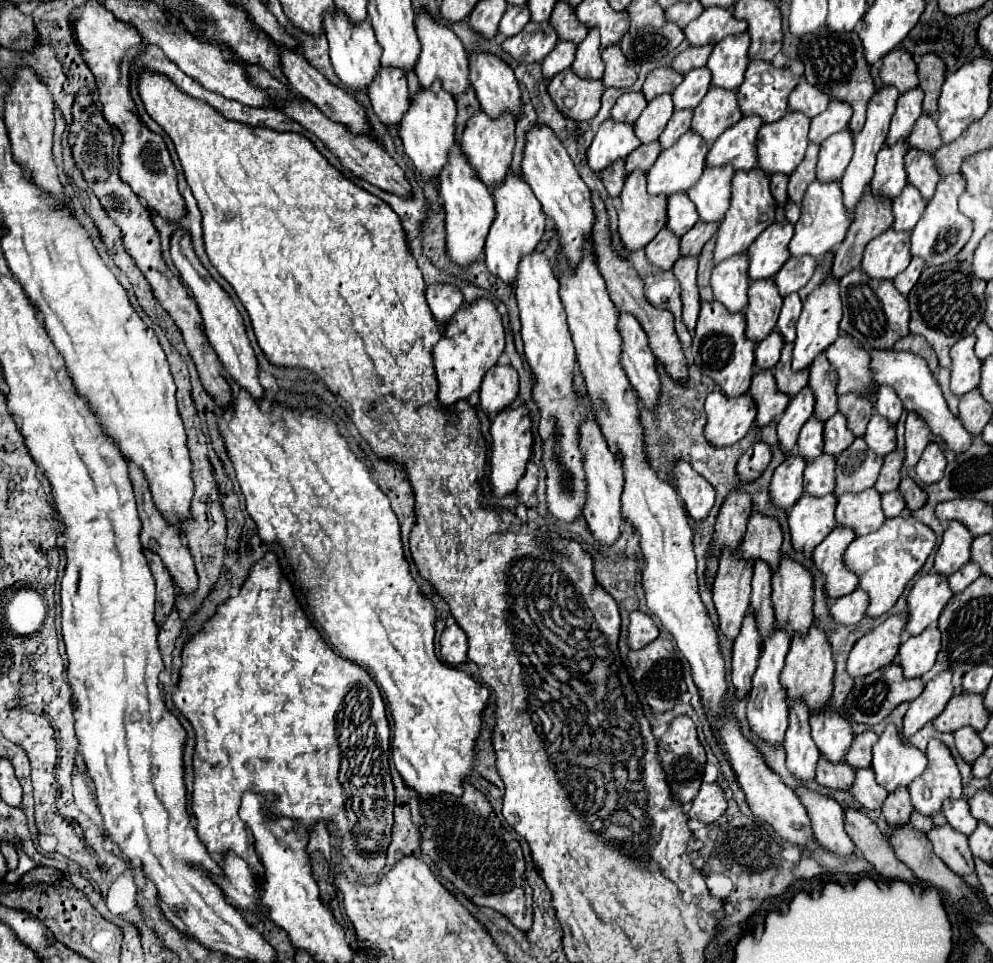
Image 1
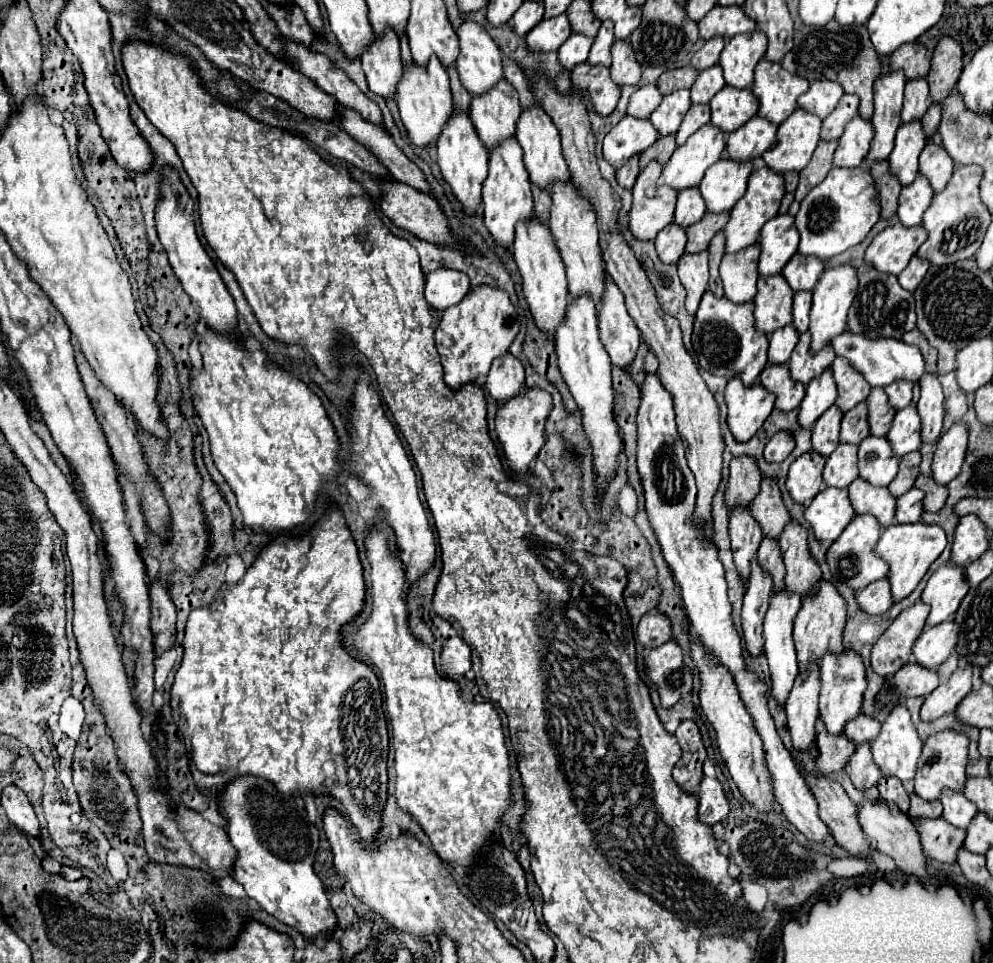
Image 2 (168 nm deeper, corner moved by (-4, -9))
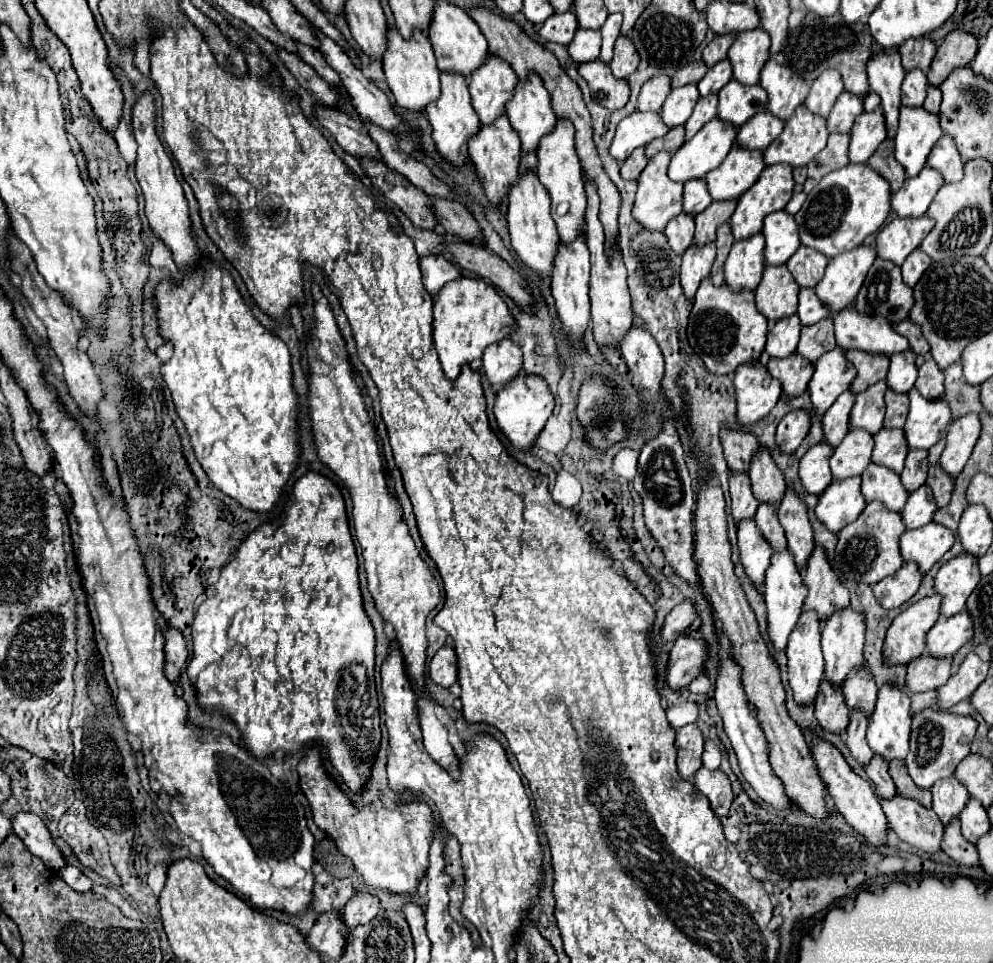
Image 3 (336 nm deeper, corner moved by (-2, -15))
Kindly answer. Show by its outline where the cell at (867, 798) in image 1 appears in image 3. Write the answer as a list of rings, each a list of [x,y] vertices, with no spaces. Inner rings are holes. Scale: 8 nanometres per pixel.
[[[858,709],[850,711],[846,743],[860,765],[868,763],[868,759],[872,759],[872,755],[874,755],[874,751],[868,747],[868,741],[866,741],[866,725],[868,725],[868,719],[866,719],[864,711],[858,711]]]

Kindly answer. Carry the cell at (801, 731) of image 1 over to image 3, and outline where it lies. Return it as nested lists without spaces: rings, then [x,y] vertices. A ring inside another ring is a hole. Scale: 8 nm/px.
[[[804,611],[788,639],[788,681],[798,703],[812,703],[818,693],[820,679],[824,677],[824,659],[820,649],[820,619],[816,611]]]

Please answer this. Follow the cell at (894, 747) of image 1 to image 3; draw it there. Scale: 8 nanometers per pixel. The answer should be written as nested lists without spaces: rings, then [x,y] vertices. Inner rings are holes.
[[[884,683],[878,689],[878,699],[876,699],[874,711],[870,713],[870,719],[868,719],[866,737],[868,737],[872,751],[882,755],[886,761],[906,759],[908,739],[910,739],[910,697],[906,693],[902,693],[894,683]]]

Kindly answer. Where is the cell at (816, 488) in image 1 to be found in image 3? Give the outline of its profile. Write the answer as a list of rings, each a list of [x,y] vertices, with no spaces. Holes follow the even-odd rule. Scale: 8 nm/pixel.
[[[864,429],[850,431],[844,437],[844,441],[836,447],[836,451],[830,459],[830,469],[832,469],[834,479],[862,475],[862,471],[870,463],[872,449],[874,449],[872,433],[868,435],[868,431],[864,431]]]

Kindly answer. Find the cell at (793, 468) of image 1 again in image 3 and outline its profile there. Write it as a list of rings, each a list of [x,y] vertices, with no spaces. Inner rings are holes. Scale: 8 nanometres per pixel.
[[[820,441],[818,445],[810,447],[800,459],[800,479],[808,493],[820,495],[832,483],[832,473],[828,467],[832,453],[834,447],[826,441]]]

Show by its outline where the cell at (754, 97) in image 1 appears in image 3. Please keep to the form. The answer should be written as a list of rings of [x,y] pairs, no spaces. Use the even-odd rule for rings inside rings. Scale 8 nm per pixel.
[[[768,59],[768,63],[762,69],[760,85],[768,93],[768,111],[786,121],[794,109],[804,103],[808,97],[810,87],[804,79],[800,79],[796,73],[792,73],[788,67],[778,65],[774,59]]]

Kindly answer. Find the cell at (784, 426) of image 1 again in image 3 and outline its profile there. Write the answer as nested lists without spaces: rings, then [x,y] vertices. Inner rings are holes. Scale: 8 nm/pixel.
[[[834,347],[816,361],[816,369],[808,385],[816,415],[822,417],[824,411],[828,411],[828,407],[834,403],[834,399],[852,385],[856,369],[846,361],[846,351],[842,347]]]

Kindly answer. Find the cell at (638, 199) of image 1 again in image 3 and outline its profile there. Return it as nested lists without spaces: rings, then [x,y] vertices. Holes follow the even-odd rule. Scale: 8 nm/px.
[[[660,151],[658,155],[654,155],[648,161],[648,165],[642,171],[642,175],[638,177],[638,191],[636,191],[636,203],[634,203],[632,215],[636,217],[638,223],[642,223],[644,227],[654,229],[654,231],[664,231],[668,221],[672,217],[676,217],[678,213],[682,213],[682,189],[684,189],[684,185],[672,181],[666,175],[670,157],[672,155],[668,151]]]

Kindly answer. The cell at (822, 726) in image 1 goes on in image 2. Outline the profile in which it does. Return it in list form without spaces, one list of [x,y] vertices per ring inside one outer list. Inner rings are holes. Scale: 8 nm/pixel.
[[[844,651],[840,655],[826,655],[820,661],[820,717],[824,721],[824,727],[830,735],[840,735],[844,727],[858,717],[862,707],[862,695],[866,689],[864,679],[864,663],[854,651]]]

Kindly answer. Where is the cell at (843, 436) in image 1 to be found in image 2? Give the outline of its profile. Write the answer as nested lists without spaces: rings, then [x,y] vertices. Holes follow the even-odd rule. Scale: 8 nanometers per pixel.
[[[856,405],[842,417],[842,429],[840,429],[840,443],[860,445],[862,439],[870,435],[870,429],[866,427],[866,405]]]

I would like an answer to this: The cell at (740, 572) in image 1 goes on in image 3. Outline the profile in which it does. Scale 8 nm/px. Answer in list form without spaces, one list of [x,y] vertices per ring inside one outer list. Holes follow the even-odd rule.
[[[728,471],[728,483],[730,483],[730,497],[732,497],[732,517],[738,523],[744,517],[754,517],[758,501],[750,487],[748,473],[742,471]]]

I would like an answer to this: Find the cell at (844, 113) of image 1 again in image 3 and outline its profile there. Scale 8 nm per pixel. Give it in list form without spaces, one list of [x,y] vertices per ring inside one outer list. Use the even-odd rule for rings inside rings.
[[[844,91],[828,115],[828,131],[830,133],[848,133],[854,125],[854,119],[862,111],[864,111],[862,97],[854,95],[850,91]]]

